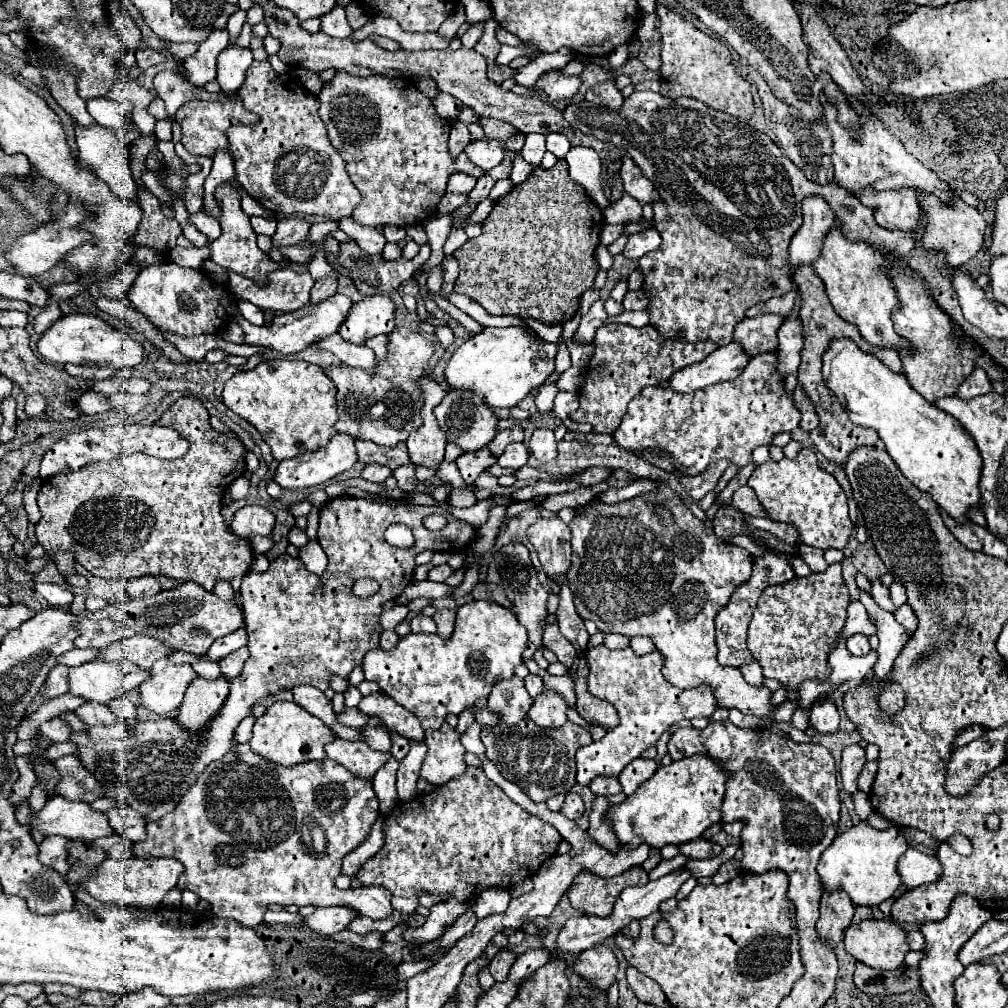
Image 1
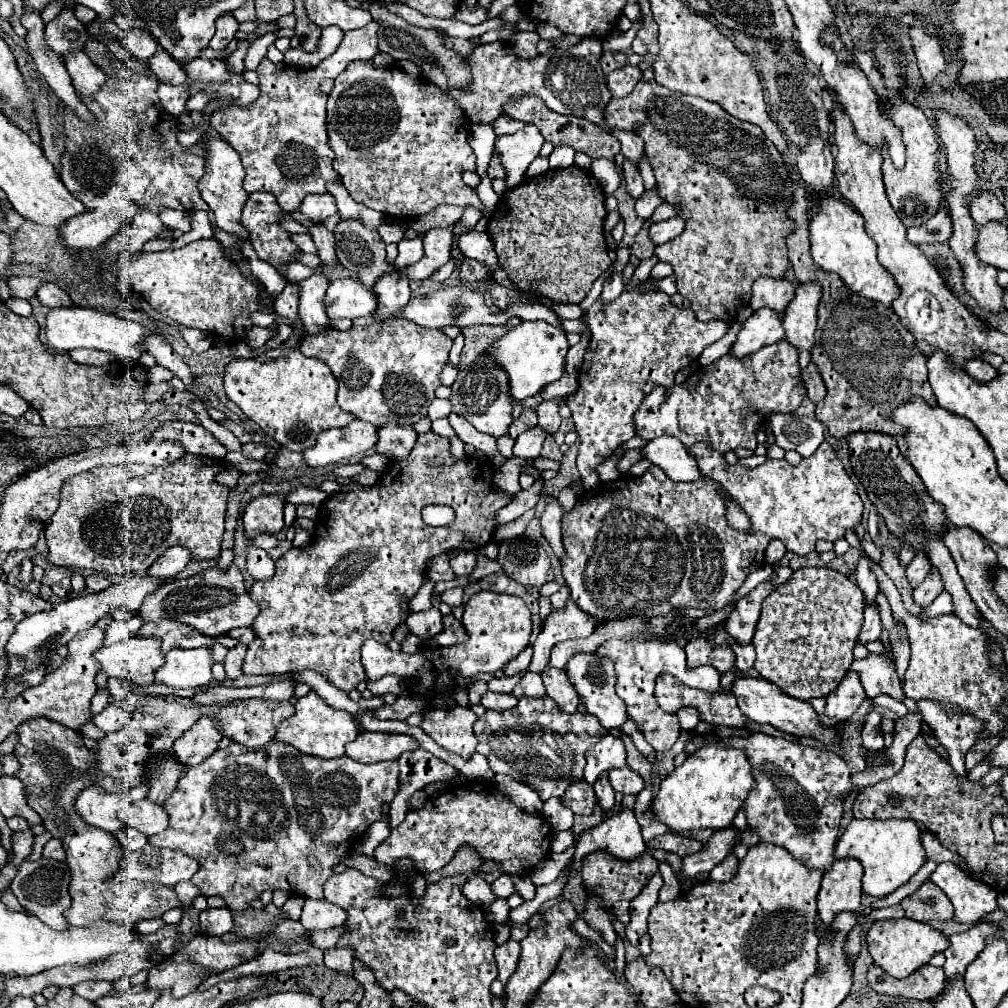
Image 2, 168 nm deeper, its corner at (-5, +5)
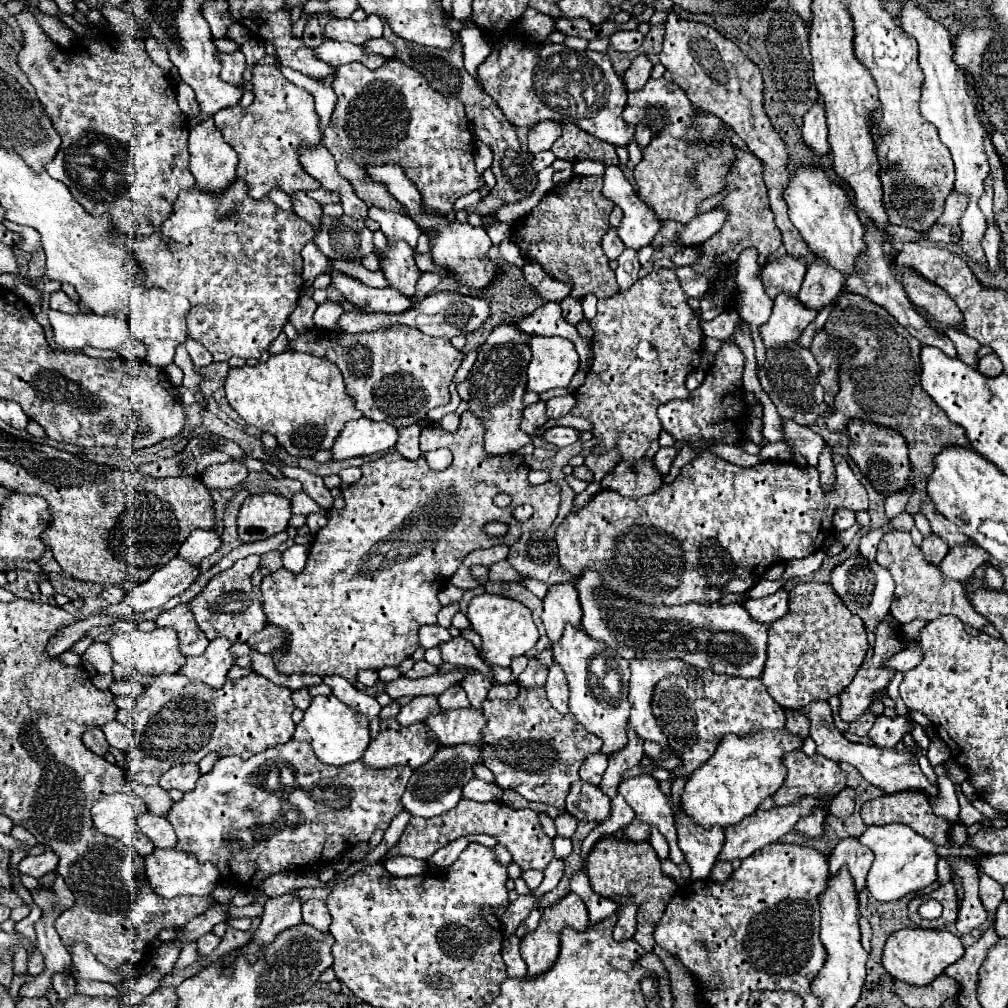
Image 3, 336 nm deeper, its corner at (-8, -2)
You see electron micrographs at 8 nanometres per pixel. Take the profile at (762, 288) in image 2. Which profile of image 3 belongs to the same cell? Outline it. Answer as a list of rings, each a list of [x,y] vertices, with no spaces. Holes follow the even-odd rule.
[[[786,254],[776,260],[770,260],[762,268],[762,282],[770,298],[776,298],[778,294],[788,294],[788,296],[798,296],[800,284],[806,274],[806,262]]]

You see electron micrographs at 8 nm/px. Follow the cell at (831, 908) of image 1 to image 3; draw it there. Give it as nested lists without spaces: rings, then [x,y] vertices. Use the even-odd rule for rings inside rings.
[[[844,838],[838,842],[838,846],[834,848],[830,856],[830,872],[836,874],[840,866],[846,864],[854,878],[856,890],[860,892],[862,888],[866,888],[866,874],[870,870],[872,860],[874,860],[872,850],[864,848],[858,838]]]

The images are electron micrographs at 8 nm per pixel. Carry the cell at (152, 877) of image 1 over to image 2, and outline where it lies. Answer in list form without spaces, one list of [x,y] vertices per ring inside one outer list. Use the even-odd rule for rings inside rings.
[[[145,845],[141,851],[127,853],[125,863],[119,867],[113,881],[121,883],[137,879],[173,887],[179,881],[189,881],[197,869],[199,863],[177,849],[159,849]]]

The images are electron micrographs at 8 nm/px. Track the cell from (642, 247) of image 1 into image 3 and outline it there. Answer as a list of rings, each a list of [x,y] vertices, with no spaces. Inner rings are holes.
[[[712,208],[710,212],[706,212],[706,214],[700,214],[700,216],[696,216],[690,224],[686,224],[684,226],[684,230],[680,232],[680,240],[684,242],[684,244],[692,244],[692,246],[696,246],[696,244],[702,244],[704,240],[708,240],[710,236],[714,236],[722,226],[724,226],[724,222],[726,222],[726,216],[728,216],[728,212],[726,212],[726,208]]]

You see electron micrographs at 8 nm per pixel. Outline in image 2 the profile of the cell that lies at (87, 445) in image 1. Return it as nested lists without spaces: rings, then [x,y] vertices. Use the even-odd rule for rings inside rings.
[[[163,421],[155,431],[149,433],[147,441],[177,441],[187,453],[217,459],[223,459],[227,453],[227,449],[209,431],[191,421]]]

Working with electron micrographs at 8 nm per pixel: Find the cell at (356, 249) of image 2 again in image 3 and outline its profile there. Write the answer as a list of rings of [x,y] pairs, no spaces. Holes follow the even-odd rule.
[[[322,216],[314,244],[330,260],[354,260],[362,262],[364,256],[372,254],[374,242],[372,232],[362,220],[352,216]]]

